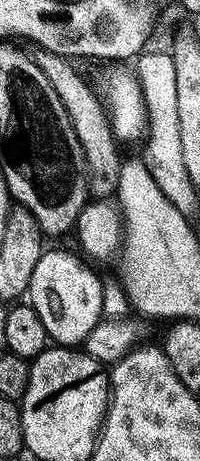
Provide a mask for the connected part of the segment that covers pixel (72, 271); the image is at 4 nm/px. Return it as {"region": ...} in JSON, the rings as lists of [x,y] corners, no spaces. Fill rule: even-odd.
{"region":[[[48,248],[33,270],[29,304],[37,311],[37,315],[41,315],[48,338],[59,347],[82,346],[89,331],[93,331],[93,327],[104,316],[103,285],[98,275],[90,269],[92,266],[82,256],[79,257],[63,249]]]}

